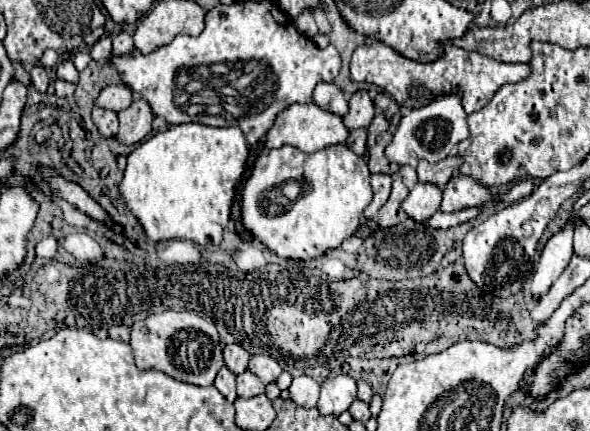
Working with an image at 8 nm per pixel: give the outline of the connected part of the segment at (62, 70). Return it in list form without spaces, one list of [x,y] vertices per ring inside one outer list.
[[[65,60],[65,62],[61,62],[61,64],[57,66],[57,78],[77,84],[77,82],[79,82],[79,72],[77,72],[77,68],[73,66],[71,60]]]

